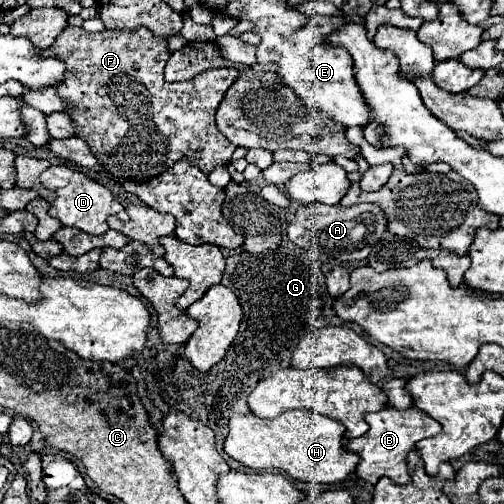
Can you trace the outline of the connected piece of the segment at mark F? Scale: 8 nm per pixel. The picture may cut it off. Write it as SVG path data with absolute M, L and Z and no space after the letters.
M67 27L55 43L45 49L47 55L57 55L67 63L65 81L57 85L57 93L67 103L67 113L77 125L77 137L87 141L93 155L97 155L99 163L105 165L107 173L125 181L149 181L169 167L173 167L181 157L193 159L205 174L217 165L227 165L235 151L235 145L225 139L215 127L215 111L231 87L231 83L239 77L235 67L213 67L189 81L183 83L167 83L163 79L163 67L167 63L169 43L163 37L151 35L147 27L139 31L115 31L105 29L99 33L87 33L83 27Z

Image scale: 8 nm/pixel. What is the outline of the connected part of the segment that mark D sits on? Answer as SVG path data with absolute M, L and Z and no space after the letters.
M51 165L41 175L41 183L47 189L53 189L57 193L57 199L49 209L49 215L57 217L63 225L77 227L77 229L81 229L85 233L91 233L91 235L103 235L103 233L109 231L109 225L107 225L109 215L113 215L113 217L117 217L121 221L127 221L127 213L125 213L123 205L115 199L115 195L105 185L85 177L79 171L73 171L69 167L65 167L65 165Z

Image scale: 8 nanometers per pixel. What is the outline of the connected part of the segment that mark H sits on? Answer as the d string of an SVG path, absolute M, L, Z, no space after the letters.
M307 409L285 411L275 419L261 419L253 413L231 415L229 433L225 437L225 453L241 465L257 471L279 469L289 477L313 483L337 483L355 471L359 455L347 451L343 443L345 427L325 415L315 415Z

